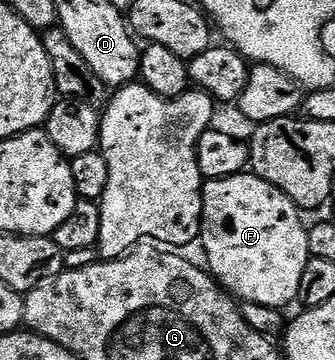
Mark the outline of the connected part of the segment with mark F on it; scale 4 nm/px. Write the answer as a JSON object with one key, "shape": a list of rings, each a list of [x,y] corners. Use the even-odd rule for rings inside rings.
{"shape":[[[250,171],[206,181],[203,186],[203,217],[199,223],[201,245],[207,255],[206,267],[236,301],[280,310],[286,309],[286,304],[294,305],[299,299],[301,274],[305,274],[305,266],[312,257],[307,228],[299,216],[302,216],[300,209],[286,194]]]}

